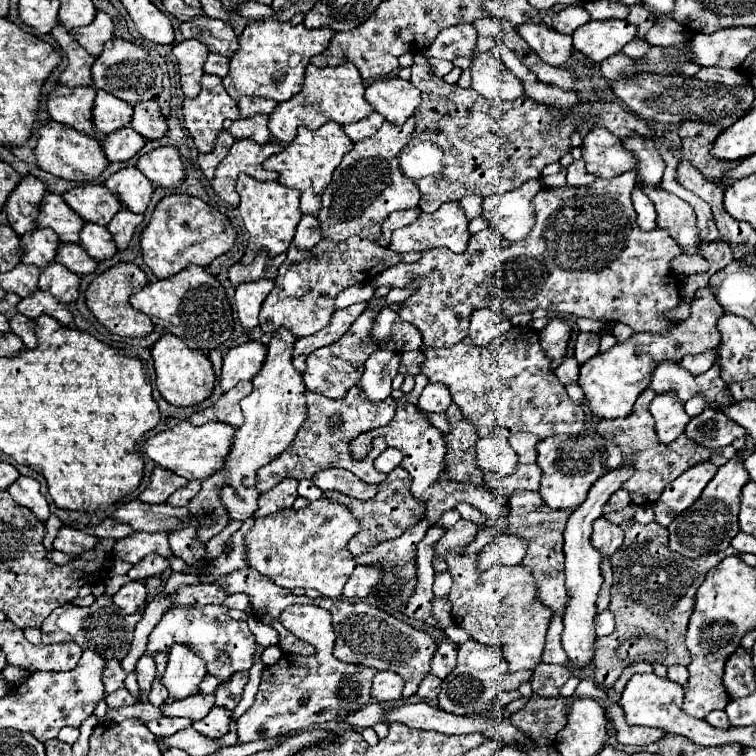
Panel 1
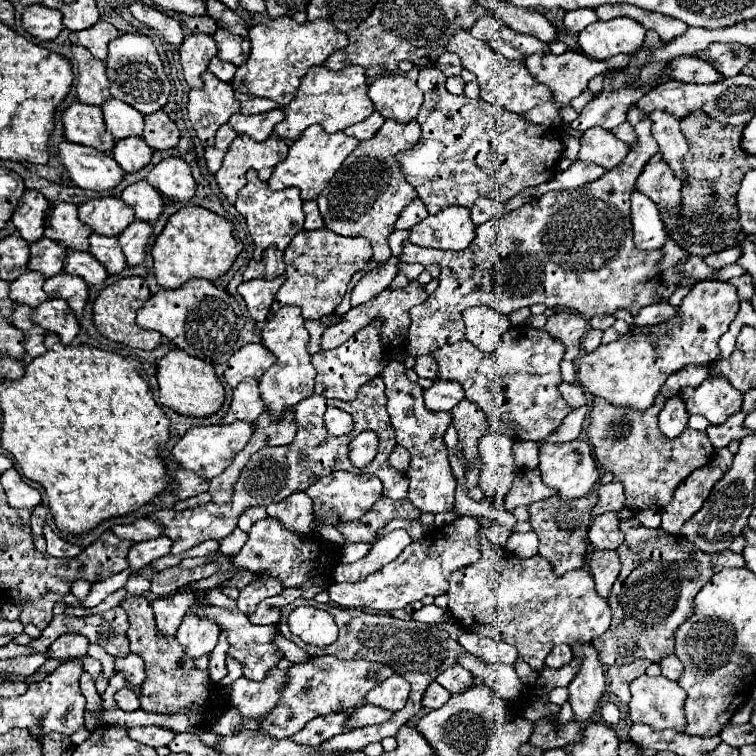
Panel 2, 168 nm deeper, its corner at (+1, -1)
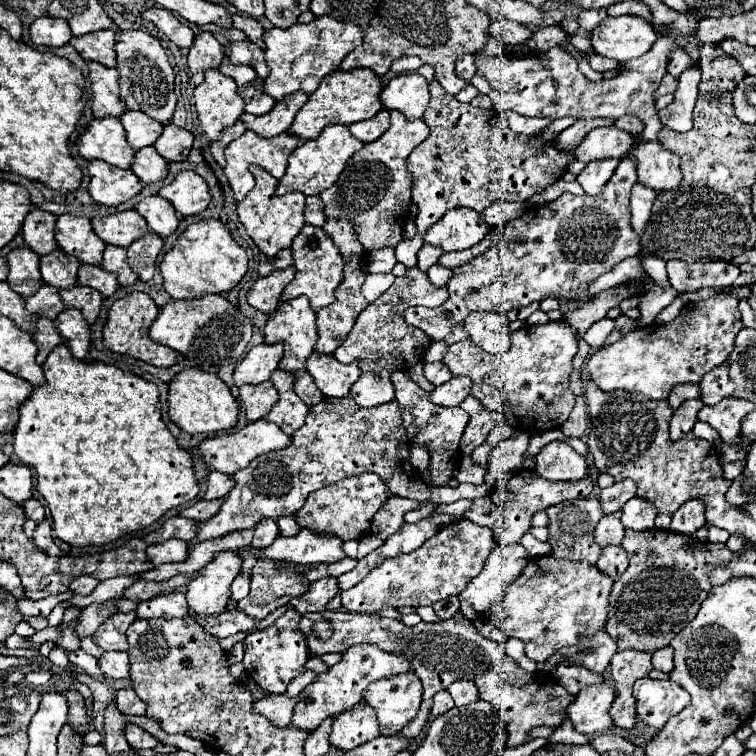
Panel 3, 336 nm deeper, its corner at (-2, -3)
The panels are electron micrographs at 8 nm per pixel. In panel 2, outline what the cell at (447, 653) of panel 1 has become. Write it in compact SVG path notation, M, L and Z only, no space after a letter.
M459 663L457 665L451 665L449 669L445 669L439 677L437 677L437 683L441 685L441 687L445 687L451 695L455 695L455 693L461 693L461 691L467 691L471 685L473 685L473 675L467 671L467 669L463 669Z

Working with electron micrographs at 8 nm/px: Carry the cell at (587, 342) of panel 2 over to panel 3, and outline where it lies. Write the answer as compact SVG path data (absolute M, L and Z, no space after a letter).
M604 317L604 319L600 319L598 323L594 323L594 325L586 331L584 341L596 351L596 349L600 349L600 347L604 345L604 341L606 341L606 337L612 333L612 329L614 329L614 321Z

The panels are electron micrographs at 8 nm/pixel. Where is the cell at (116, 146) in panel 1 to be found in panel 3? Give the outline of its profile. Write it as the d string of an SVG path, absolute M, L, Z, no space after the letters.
M142 147L134 153L132 171L142 183L154 183L162 181L168 175L168 161L162 159L154 147Z

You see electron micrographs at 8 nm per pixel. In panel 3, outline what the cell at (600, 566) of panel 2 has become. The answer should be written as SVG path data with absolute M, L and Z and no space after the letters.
M614 545L604 547L600 559L596 561L596 567L598 567L598 571L602 575L608 575L610 579L616 581L626 571L626 567L628 567L626 551L622 547L614 547Z

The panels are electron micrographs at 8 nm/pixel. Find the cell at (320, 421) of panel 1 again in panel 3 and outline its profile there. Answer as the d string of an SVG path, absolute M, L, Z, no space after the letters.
M326 397L318 405L310 407L306 423L296 431L288 447L264 453L258 459L250 461L248 467L232 475L234 487L226 495L224 505L214 517L198 523L198 533L192 541L188 541L188 551L192 551L194 545L202 541L250 529L264 517L278 519L282 515L292 515L302 509L306 497L312 491L366 471L380 475L392 495L408 497L414 501L434 501L434 489L428 489L420 473L410 467L408 451L410 441L406 437L406 429L402 427L402 417L396 401L368 409L356 405L352 397Z

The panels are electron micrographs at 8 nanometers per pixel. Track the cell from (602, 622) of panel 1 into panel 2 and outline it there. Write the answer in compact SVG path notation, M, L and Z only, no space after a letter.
M481 539L479 547L481 559L449 579L449 611L461 629L513 645L535 671L545 667L545 657L555 645L591 643L609 629L611 609L599 597L589 571L573 569L559 577L539 555L519 559L507 551L495 551L487 539Z

